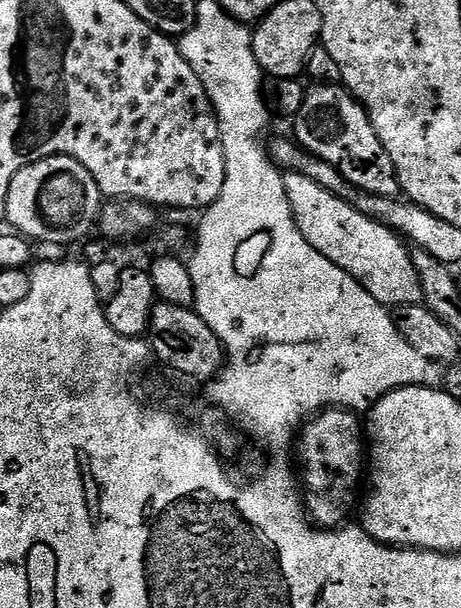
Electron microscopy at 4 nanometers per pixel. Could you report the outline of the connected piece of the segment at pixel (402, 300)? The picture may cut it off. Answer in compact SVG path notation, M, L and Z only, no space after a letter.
M296 171L285 173L284 183L286 184L287 199L290 200L291 210L294 212L295 223L298 224L299 231L314 248L317 248L322 256L326 256L328 260L338 265L343 271L348 272L350 276L354 276L383 306L389 308L414 306L423 301L420 274L413 264L411 251L395 231L380 222L374 221L364 213L358 212L344 198L340 198L328 189L322 188L316 181L302 176L301 173Z

